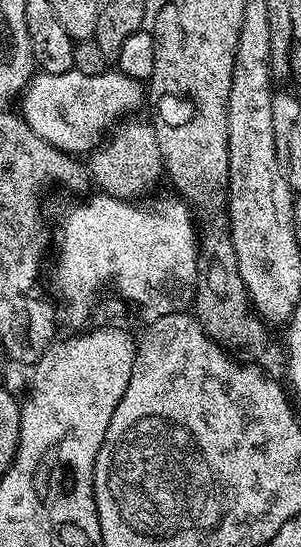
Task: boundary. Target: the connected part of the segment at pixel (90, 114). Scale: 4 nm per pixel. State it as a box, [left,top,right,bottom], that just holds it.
[19,68,146,155]

